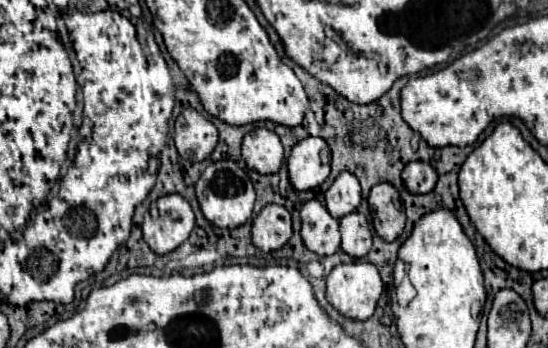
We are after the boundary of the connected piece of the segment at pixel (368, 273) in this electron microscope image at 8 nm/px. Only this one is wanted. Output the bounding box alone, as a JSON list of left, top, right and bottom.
[326,260,384,320]

